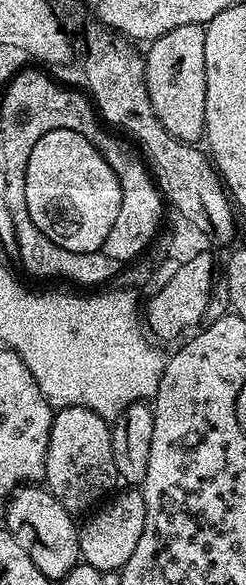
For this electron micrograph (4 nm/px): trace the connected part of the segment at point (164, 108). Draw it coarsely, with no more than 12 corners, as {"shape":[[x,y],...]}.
{"shape":[[205,28],[145,53],[149,103],[179,141],[205,133]]}

